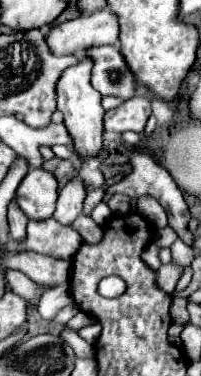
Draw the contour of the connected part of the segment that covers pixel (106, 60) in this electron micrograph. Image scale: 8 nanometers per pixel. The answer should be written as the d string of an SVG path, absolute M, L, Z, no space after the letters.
M115 45L87 49L85 55L93 61L91 85L101 95L115 95L121 99L129 99L135 95L133 75L127 69L125 59L121 57L121 53Z

